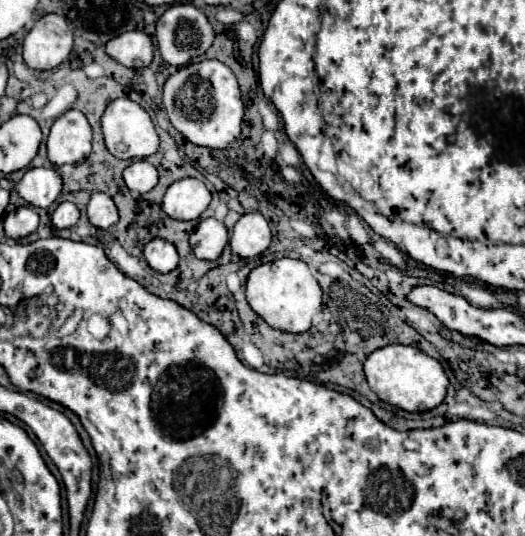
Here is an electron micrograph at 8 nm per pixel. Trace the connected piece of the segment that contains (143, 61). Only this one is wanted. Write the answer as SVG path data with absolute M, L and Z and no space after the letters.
M134 30L112 38L106 44L106 54L112 56L116 62L124 64L126 68L140 70L152 62L154 46L148 34Z

